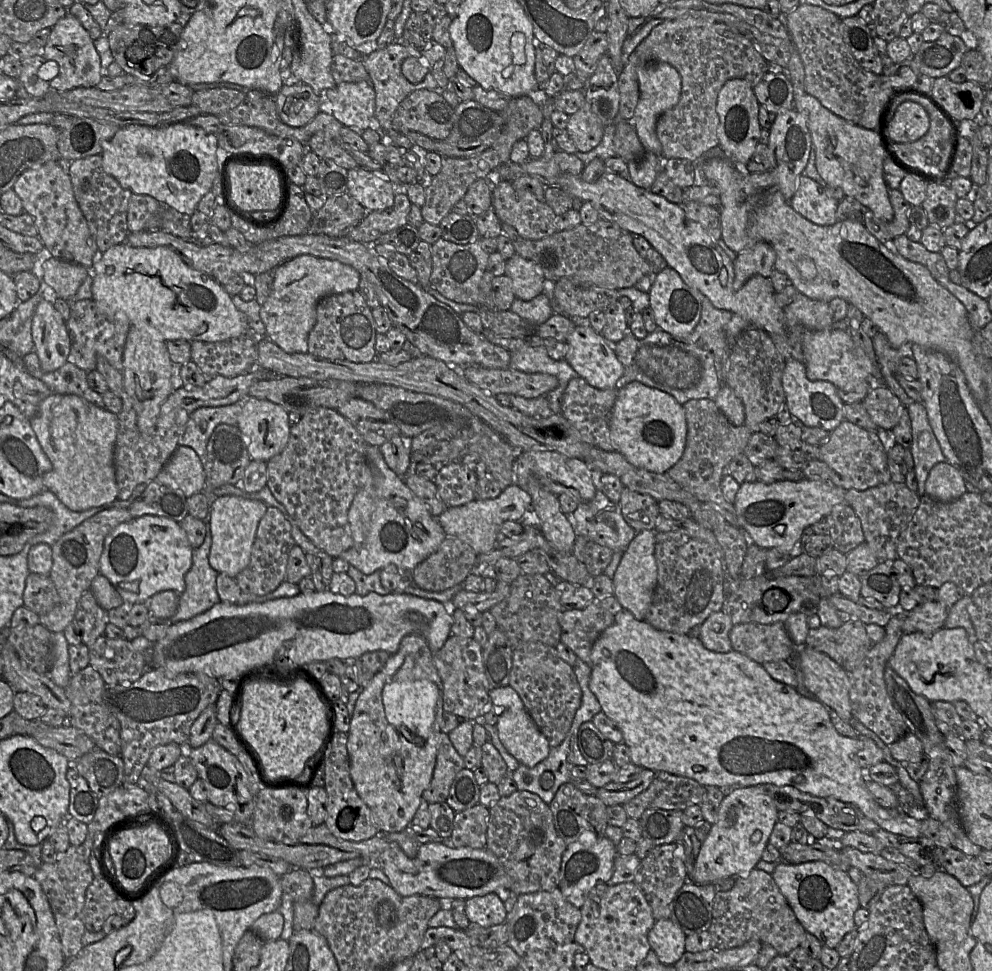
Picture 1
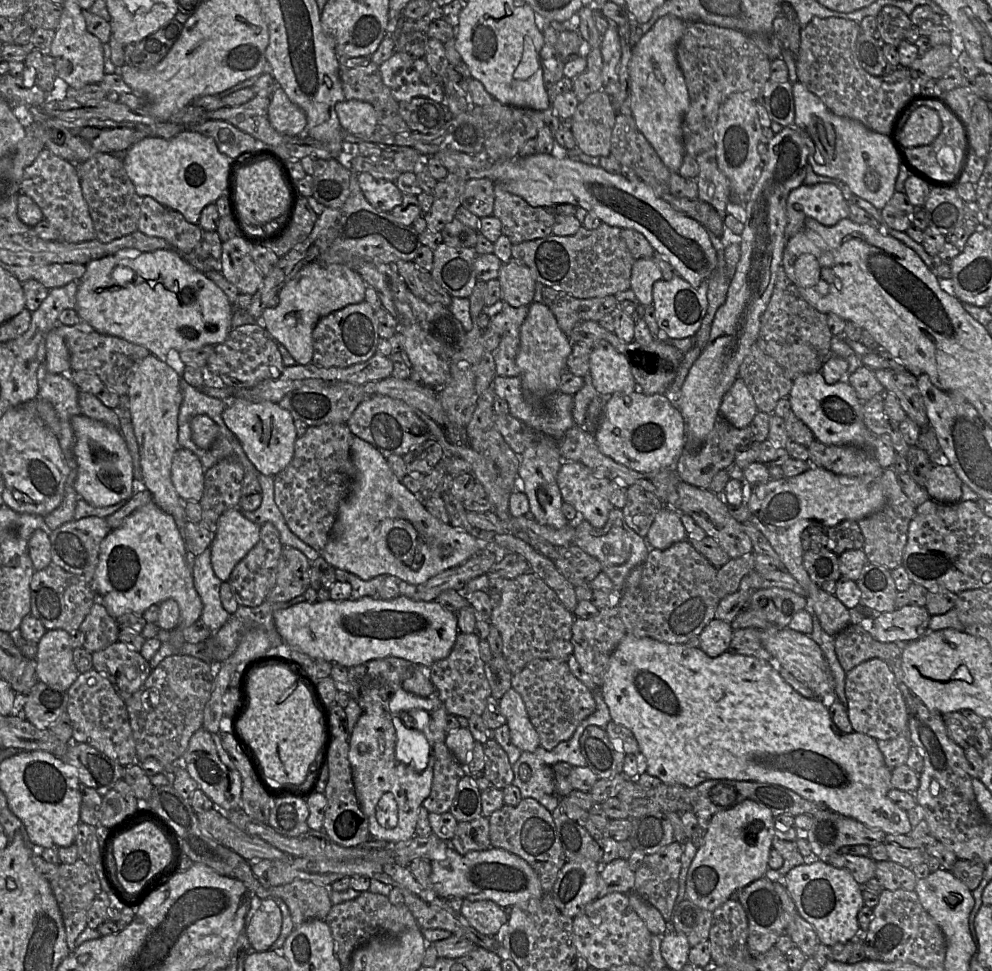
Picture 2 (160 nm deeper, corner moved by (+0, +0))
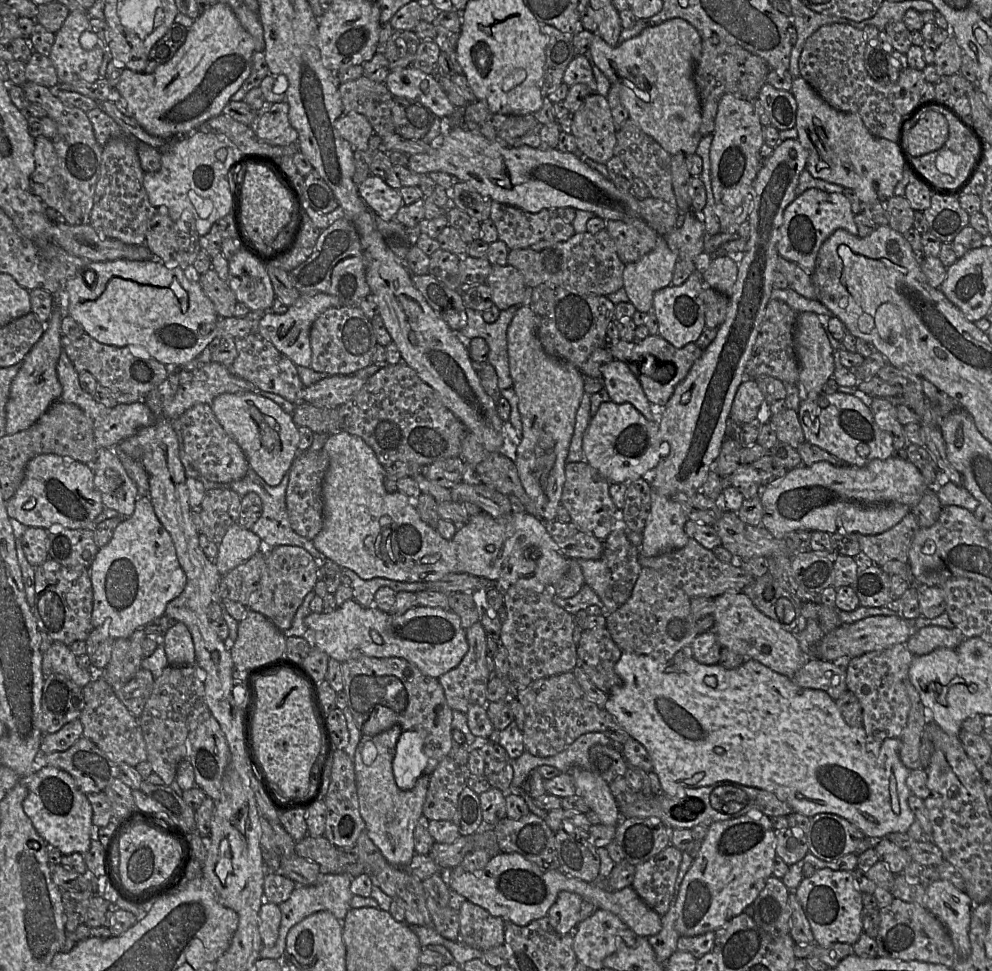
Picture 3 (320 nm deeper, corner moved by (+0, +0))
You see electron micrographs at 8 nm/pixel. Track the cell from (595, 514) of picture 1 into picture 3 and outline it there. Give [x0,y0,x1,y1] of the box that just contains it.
[579,509,641,614]

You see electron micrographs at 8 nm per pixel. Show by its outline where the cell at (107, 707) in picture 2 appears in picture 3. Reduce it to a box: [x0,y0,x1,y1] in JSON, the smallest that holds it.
[79,676,147,766]

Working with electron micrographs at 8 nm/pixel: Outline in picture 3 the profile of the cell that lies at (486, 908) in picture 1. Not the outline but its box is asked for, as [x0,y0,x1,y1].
[458,900,506,950]

